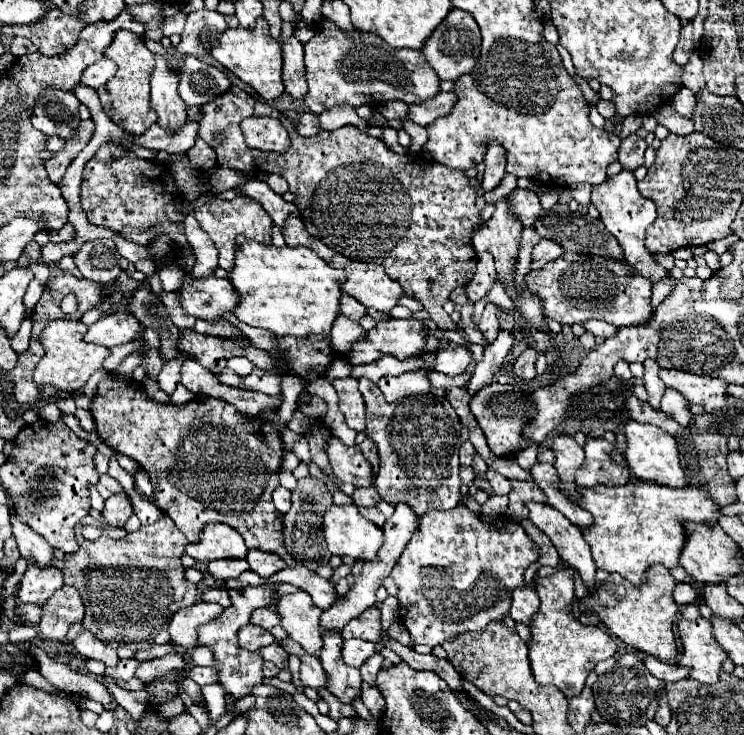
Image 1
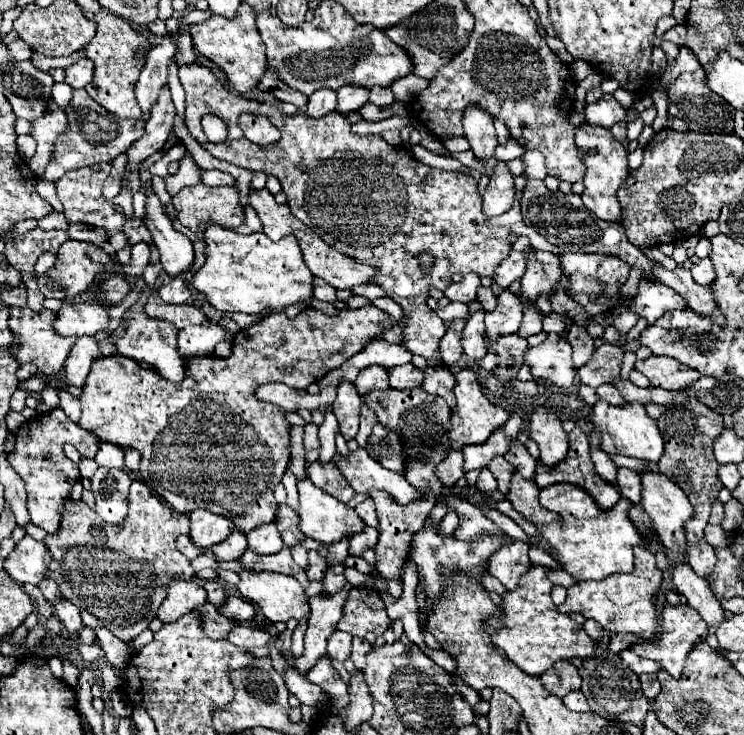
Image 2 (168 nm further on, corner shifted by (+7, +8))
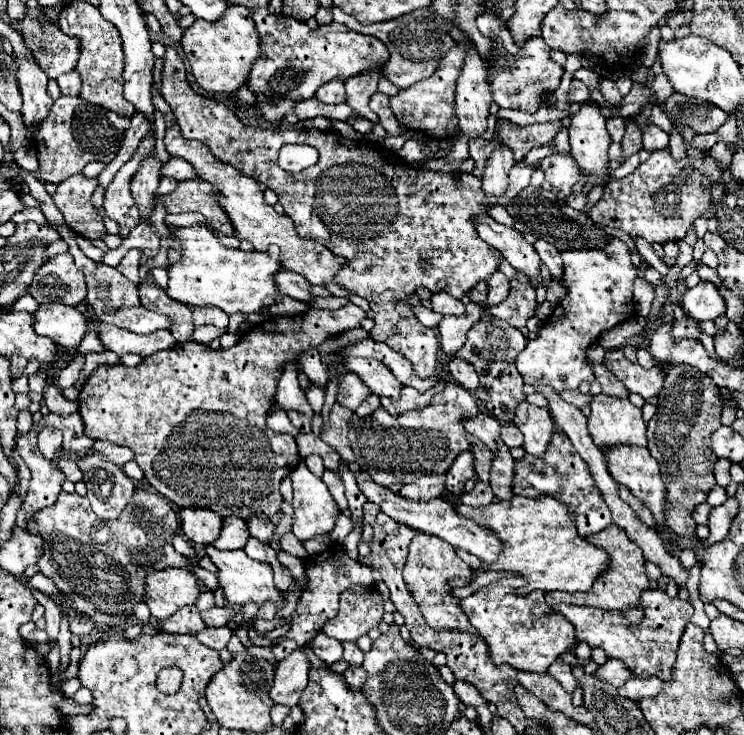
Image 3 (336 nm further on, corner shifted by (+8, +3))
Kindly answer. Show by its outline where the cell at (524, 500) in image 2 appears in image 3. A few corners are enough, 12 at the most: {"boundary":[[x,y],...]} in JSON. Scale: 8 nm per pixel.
{"boundary":[[500,443],[494,455],[490,487],[500,501],[510,501],[516,459]]}

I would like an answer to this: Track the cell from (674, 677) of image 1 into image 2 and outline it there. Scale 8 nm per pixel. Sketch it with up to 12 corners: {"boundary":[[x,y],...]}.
{"boundary":[[633,650],[619,652],[635,674],[659,672],[657,664],[639,658]]}

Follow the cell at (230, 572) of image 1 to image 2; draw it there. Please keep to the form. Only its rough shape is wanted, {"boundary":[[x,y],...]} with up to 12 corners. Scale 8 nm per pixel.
{"boundary":[[239,528],[211,548],[221,560],[237,560],[247,550]]}

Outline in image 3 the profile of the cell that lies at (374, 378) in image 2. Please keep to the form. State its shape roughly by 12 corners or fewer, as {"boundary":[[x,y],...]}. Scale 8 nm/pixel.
{"boundary":[[346,373],[340,379],[338,403],[356,411],[370,395],[368,385]]}

